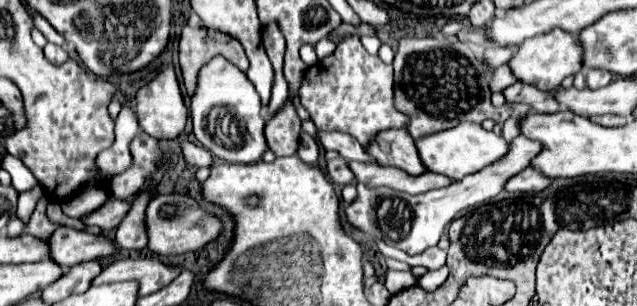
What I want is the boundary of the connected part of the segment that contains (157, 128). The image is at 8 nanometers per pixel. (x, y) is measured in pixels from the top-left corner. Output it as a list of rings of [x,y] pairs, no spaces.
[[[167,66],[165,70],[161,70],[149,84],[145,84],[137,92],[135,114],[137,114],[141,130],[147,132],[155,140],[173,140],[183,132],[185,122],[187,122],[187,108],[183,104],[183,96],[181,96],[173,66]]]

